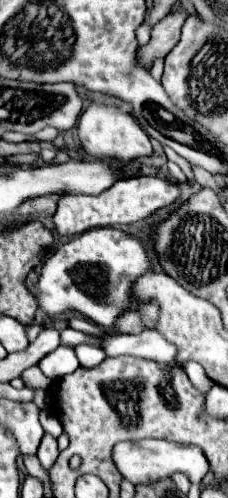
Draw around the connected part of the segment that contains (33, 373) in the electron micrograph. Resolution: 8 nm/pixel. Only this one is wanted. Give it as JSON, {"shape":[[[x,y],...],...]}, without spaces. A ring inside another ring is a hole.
{"shape":[[[37,366],[27,368],[21,378],[23,378],[23,382],[29,384],[29,386],[39,386],[39,388],[45,388],[45,390],[49,390],[49,386],[53,384],[53,380],[49,380]]]}

